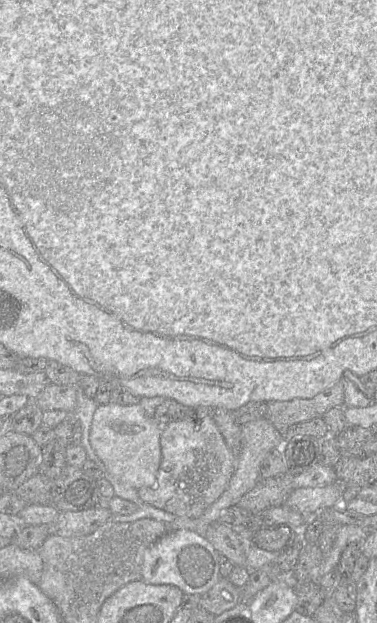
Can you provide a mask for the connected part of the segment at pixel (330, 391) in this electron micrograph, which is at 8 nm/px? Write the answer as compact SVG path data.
M342 380L312 398L266 402L266 418L282 434L297 423L321 417L333 407L344 407Z

